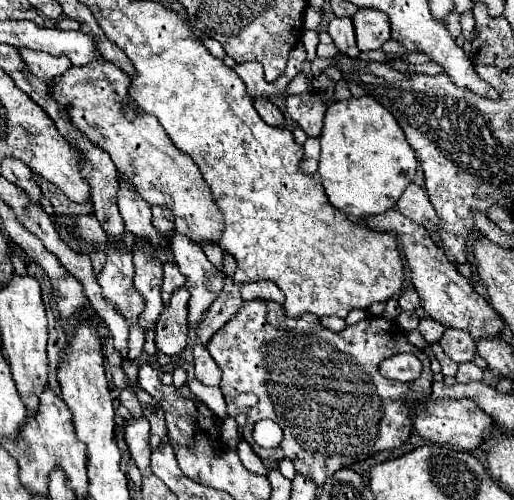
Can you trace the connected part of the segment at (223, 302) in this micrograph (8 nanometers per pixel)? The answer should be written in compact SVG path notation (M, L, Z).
M223 253L223 273L225 273L225 287L223 291L217 295L217 299L211 303L211 307L207 309L207 313L203 315L203 319L199 321L195 335L197 335L197 343L201 343L203 347L207 347L207 343L211 341L211 335L215 335L215 331L219 331L241 307L243 299L239 295L239 285L235 281L231 281L231 275L237 269L235 257Z

